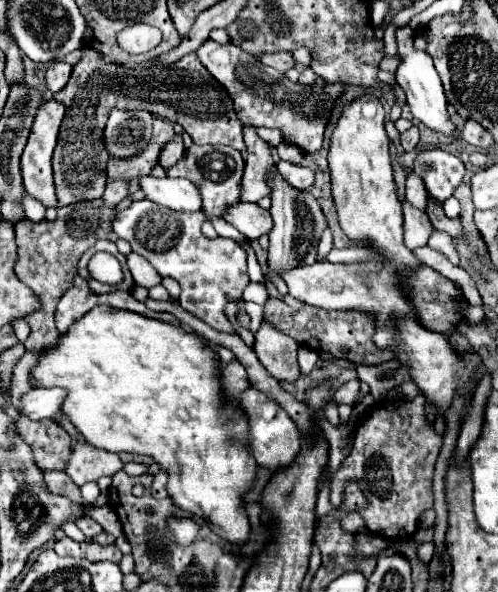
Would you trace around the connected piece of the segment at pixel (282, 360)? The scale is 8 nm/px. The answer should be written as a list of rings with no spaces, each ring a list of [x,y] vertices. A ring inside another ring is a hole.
[[[263,323],[255,335],[255,353],[267,373],[277,381],[295,383],[299,377],[297,363],[297,341],[277,331],[273,325]]]

